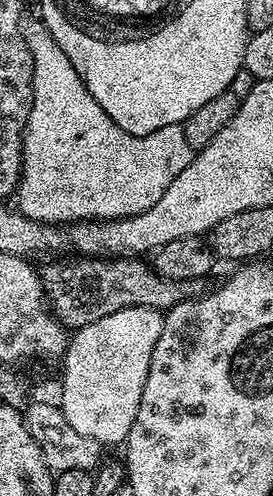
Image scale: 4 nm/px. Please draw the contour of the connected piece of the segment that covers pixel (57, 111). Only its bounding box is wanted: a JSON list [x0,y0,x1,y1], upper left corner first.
[20,20,186,224]

